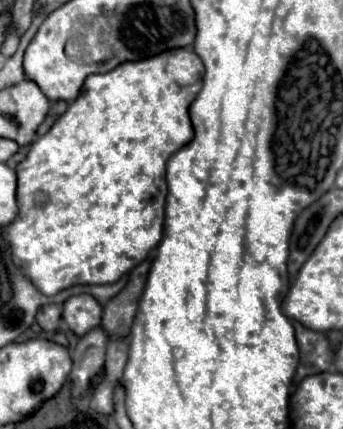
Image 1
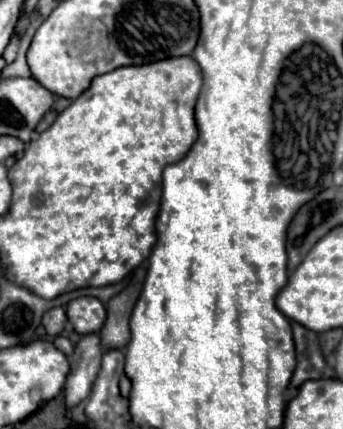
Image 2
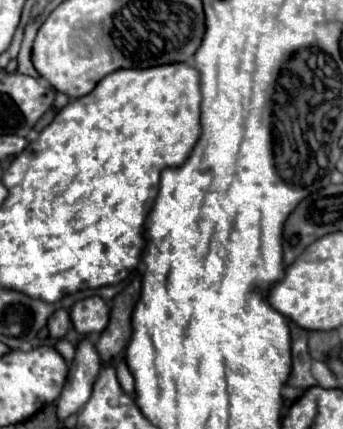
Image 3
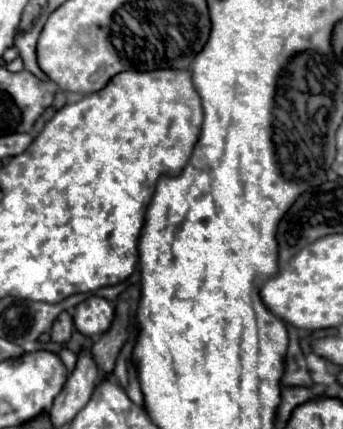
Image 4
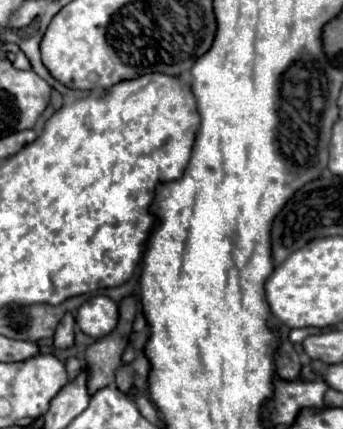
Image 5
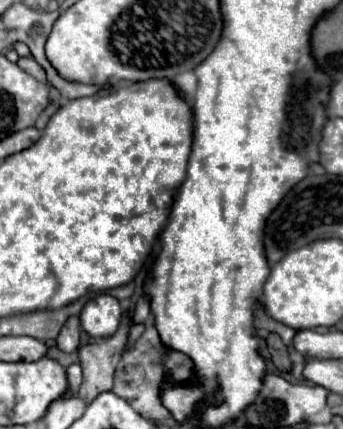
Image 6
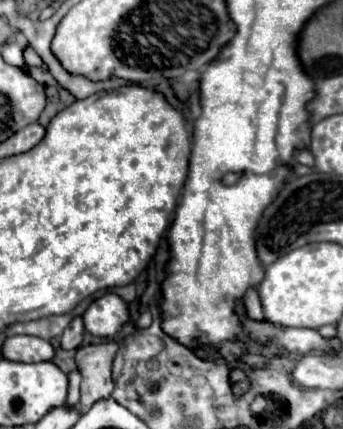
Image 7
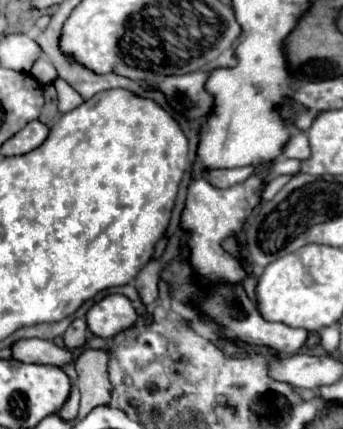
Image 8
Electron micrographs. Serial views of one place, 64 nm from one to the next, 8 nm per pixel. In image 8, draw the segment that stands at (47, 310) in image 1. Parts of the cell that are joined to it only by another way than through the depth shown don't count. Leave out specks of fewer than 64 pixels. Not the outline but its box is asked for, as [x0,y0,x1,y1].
[64,318,88,350]

